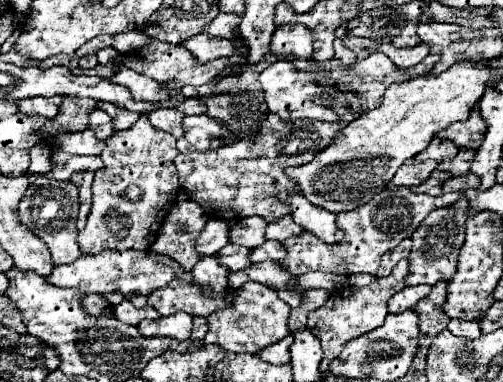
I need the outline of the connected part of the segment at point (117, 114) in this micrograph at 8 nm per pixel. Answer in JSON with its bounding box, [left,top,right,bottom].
[100,102,138,130]

